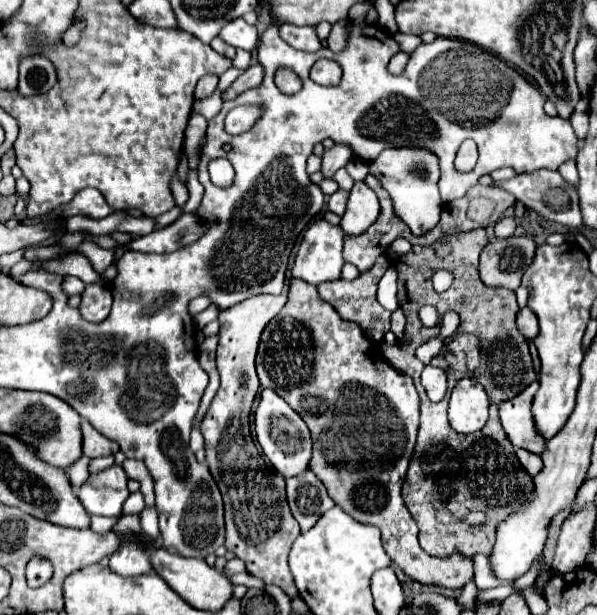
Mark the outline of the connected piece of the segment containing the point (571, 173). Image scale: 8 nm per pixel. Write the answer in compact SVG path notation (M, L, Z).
M565 161L565 163L559 167L559 173L561 173L561 177L563 177L569 185L577 187L579 175L577 175L577 165L575 165L575 161Z

